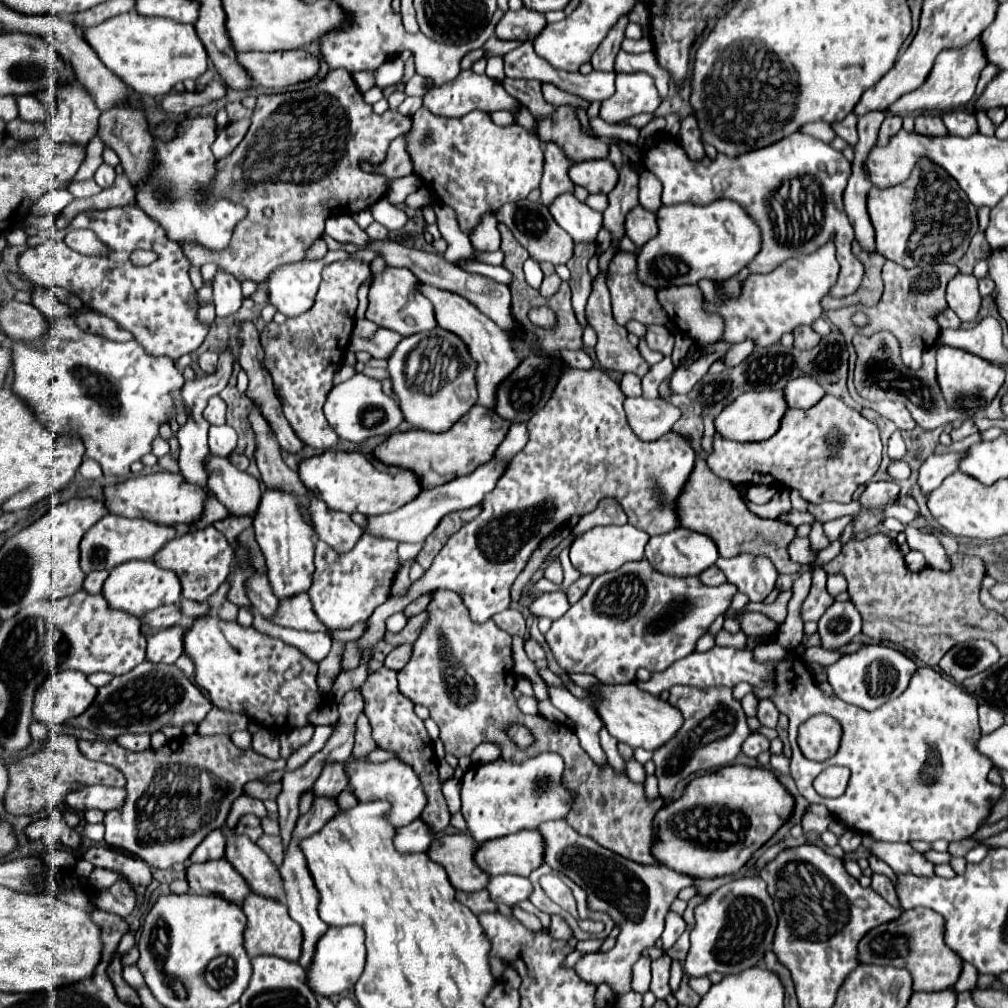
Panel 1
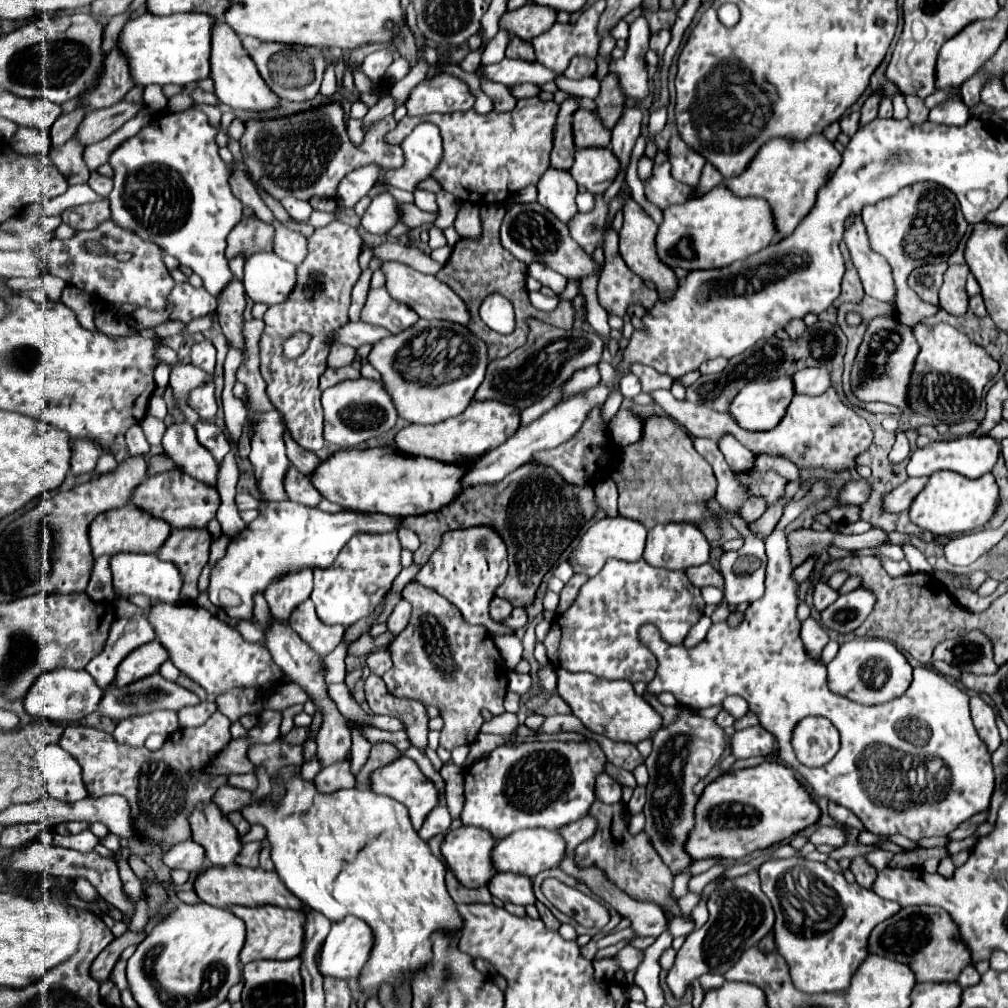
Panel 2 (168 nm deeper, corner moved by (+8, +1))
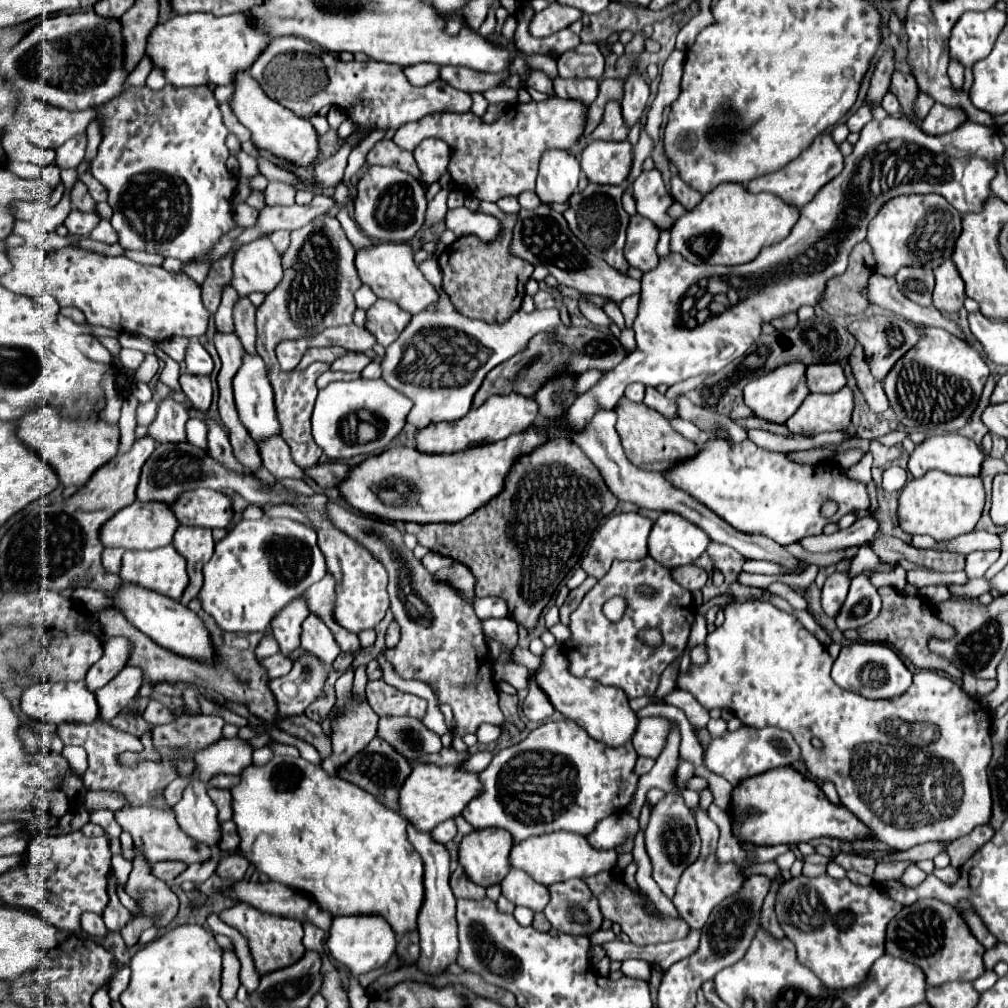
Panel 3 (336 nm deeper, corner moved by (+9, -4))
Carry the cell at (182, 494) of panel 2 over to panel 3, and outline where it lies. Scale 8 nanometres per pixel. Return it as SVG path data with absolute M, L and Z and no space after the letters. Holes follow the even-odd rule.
M213 489L187 491L171 509L185 525L199 525L211 529L229 527L235 517L231 497Z

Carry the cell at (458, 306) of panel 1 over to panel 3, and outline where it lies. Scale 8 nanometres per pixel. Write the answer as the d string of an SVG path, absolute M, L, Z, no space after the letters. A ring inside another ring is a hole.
M375 243L371 247L357 249L355 255L355 267L359 273L359 279L375 291L381 299L395 301L403 311L415 315L417 311L423 311L427 305L437 301L435 287L423 277L419 267L413 261L413 247L409 243Z

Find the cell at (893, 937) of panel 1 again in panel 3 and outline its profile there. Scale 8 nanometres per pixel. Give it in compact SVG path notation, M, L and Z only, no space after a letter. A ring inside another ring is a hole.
M921 899L909 907L903 907L903 911L897 913L887 927L885 945L889 955L917 963L925 971L929 985L943 985L949 981L975 981L985 973L985 947L975 939L955 907L939 899Z

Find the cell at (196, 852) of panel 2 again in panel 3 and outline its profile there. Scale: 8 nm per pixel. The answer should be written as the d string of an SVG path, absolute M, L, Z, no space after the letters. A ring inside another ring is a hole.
M163 861L163 863L151 863L149 865L153 875L165 883L173 881L177 875L181 875L185 871L185 867L181 867L181 863L169 863L169 861Z

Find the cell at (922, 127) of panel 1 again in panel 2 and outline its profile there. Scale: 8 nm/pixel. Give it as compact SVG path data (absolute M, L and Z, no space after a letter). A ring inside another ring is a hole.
M906 96L906 104L908 104L908 120L912 124L924 124L928 120L928 108L924 106L924 100L920 100L918 96Z

